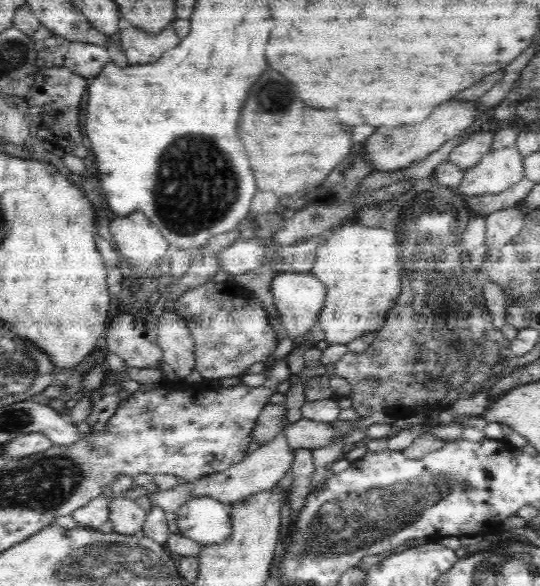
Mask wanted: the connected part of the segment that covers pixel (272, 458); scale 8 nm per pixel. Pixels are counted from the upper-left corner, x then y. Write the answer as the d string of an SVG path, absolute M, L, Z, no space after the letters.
M284 428L279 433L267 441L262 446L251 452L239 463L229 466L225 471L214 473L213 475L196 479L194 482L181 484L170 490L160 490L145 496L150 500L152 506L157 506L166 511L175 512L185 501L197 497L212 497L221 503L231 504L232 501L239 501L242 497L249 496L264 489L269 489L272 485L277 485L278 481L291 469L295 451L291 451Z

